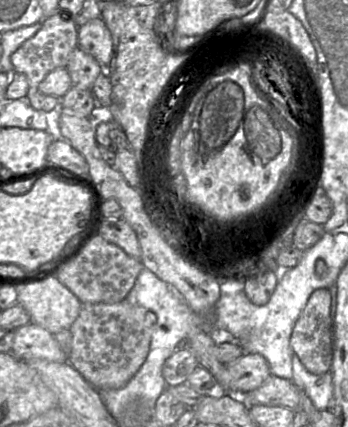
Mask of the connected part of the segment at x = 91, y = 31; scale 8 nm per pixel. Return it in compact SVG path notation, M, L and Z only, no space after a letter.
M101 17L78 27L78 47L92 55L103 67L108 66L113 43L110 31Z

